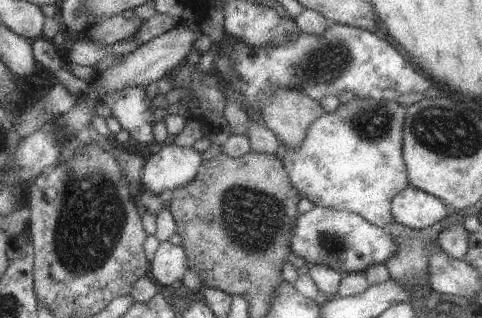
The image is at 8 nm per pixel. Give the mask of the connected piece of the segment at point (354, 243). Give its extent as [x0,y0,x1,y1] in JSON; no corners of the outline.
[290,206,396,275]

